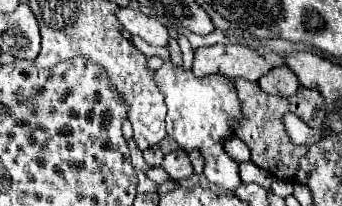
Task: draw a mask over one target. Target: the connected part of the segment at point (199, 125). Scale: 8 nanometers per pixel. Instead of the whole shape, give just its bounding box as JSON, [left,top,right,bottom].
[156,62,242,190]

